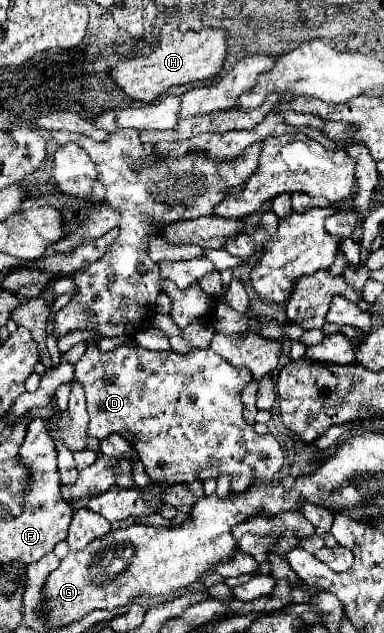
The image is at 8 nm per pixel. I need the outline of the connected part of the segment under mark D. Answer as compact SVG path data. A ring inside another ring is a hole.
M90 344L88 346L88 350L84 352L84 356L76 362L76 372L74 372L74 378L82 384L82 388L84 388L84 394L86 394L86 406L88 406L88 416L90 416L90 424L88 424L88 434L90 436L96 436L96 438L106 438L108 434L120 434L122 438L126 438L132 446L134 446L134 450L138 452L138 456L140 456L140 460L142 460L142 464L144 464L144 468L146 468L146 472L148 472L148 476L156 482L156 486L152 488L152 490L140 490L140 488L136 488L136 486L132 486L132 488L112 488L112 490L106 490L104 494L100 494L100 496L96 496L96 498L92 498L90 502L88 502L88 508L92 510L92 512L96 512L96 514L102 514L108 522L120 522L120 520L124 520L124 518L128 518L128 516L146 516L146 514L152 514L152 504L160 504L160 494L156 494L162 486L172 486L172 484L176 484L176 482L194 482L194 480L200 480L200 482L204 482L204 480L208 480L208 478L218 478L218 476L222 476L222 474L230 474L232 476L232 490L246 490L248 486L250 486L250 482L254 482L254 480L274 480L274 478L278 478L278 474L280 474L280 470L282 470L282 462L284 462L284 452L282 452L282 448L280 448L280 444L278 444L278 440L272 436L272 434L264 434L264 436L260 436L260 434L256 434L254 432L254 428L252 428L252 424L248 424L244 418L242 418L242 400L240 400L240 394L242 394L242 390L244 390L244 386L252 380L252 374L250 374L250 370L248 368L236 368L236 366L232 366L226 358L222 358L220 354L216 354L212 348L206 348L206 350L192 350L192 352L188 352L188 354L176 354L176 352L152 352L152 350L144 350L144 348L134 348L134 346L128 346L128 344L124 344L124 346L120 346L120 348L116 348L114 352L100 352L94 344Z

